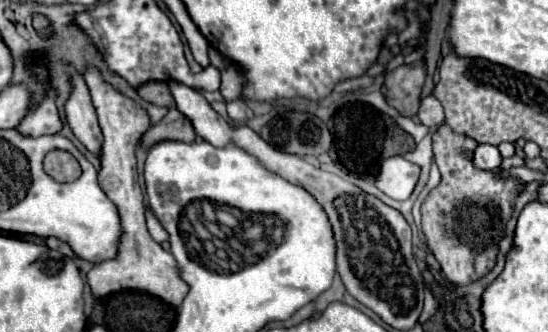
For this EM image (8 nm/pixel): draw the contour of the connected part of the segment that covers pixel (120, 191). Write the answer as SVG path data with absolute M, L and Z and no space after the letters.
M87 68L85 70L85 82L91 90L93 106L99 116L99 126L103 132L103 148L101 148L101 170L99 170L99 186L101 190L117 204L121 214L121 246L119 254L113 260L101 262L93 266L87 272L87 282L91 286L91 294L95 300L105 298L107 294L119 292L119 290L139 290L147 292L151 296L157 296L171 306L179 308L183 298L187 296L189 288L187 282L179 276L179 266L175 264L175 258L171 252L163 250L147 232L145 226L145 204L143 204L143 192L137 182L137 164L135 164L135 148L145 130L151 126L151 118L147 110L131 100L129 96L115 90L109 82L101 78L99 68Z

